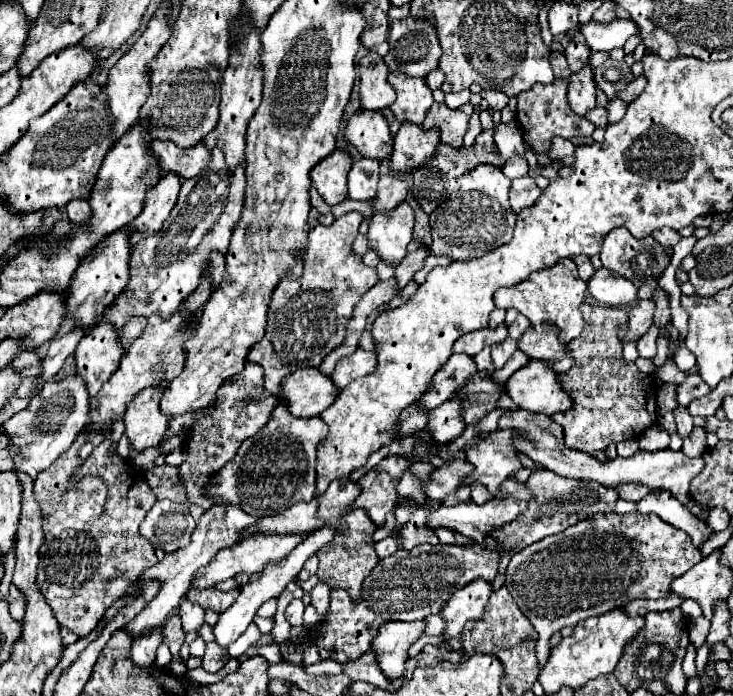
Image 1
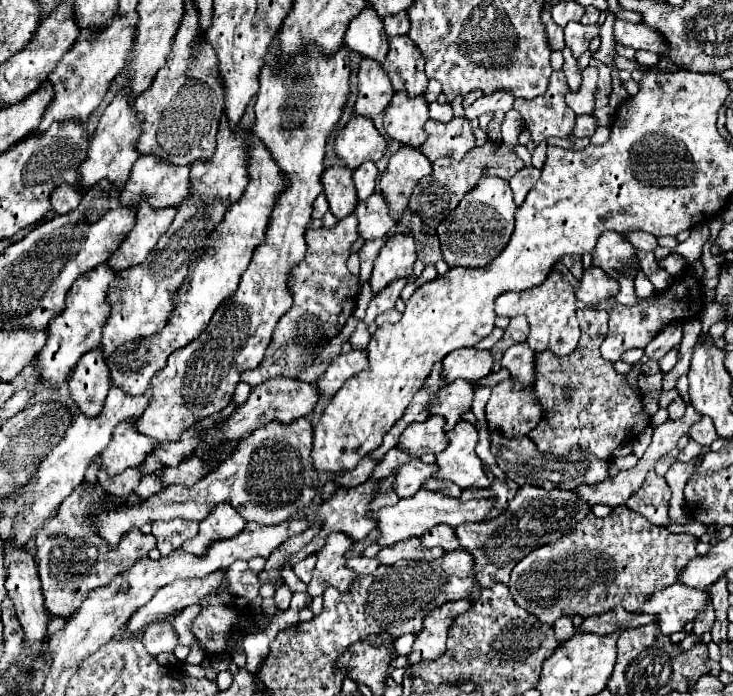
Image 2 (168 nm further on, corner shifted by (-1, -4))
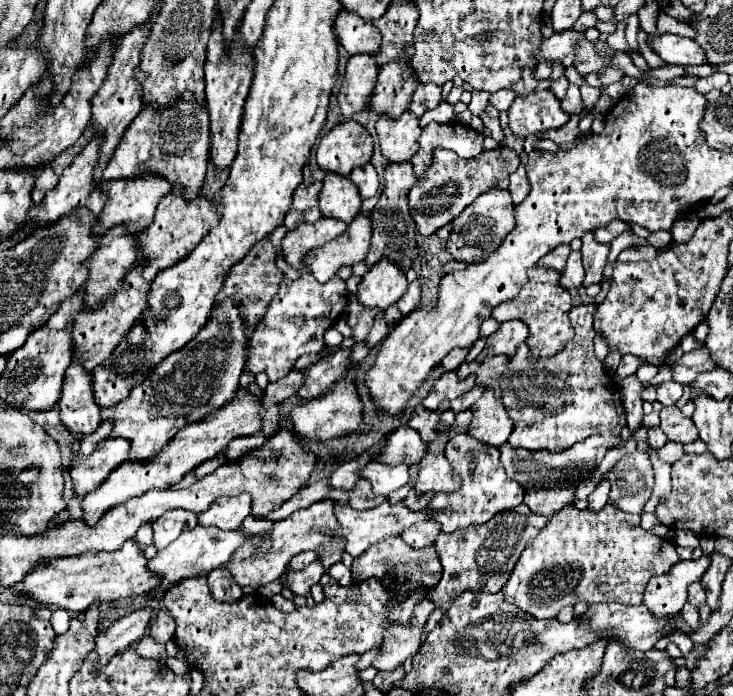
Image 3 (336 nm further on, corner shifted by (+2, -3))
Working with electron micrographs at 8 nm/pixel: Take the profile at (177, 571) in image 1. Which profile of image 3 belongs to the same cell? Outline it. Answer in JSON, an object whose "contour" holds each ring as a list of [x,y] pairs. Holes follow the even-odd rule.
{"contour":[[[239,494],[235,498],[213,500],[211,506],[199,514],[201,526],[217,526],[221,530],[237,530],[251,514],[251,496]]]}

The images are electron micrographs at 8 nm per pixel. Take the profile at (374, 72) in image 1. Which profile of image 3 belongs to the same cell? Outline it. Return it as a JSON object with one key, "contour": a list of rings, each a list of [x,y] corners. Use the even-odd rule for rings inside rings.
{"contour":[[[351,56],[347,62],[347,72],[343,78],[343,86],[337,94],[341,114],[351,118],[355,112],[365,110],[371,92],[377,80],[377,66],[373,56]]]}

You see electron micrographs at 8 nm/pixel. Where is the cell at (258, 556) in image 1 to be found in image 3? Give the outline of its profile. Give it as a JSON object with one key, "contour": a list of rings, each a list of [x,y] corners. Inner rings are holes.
{"contour":[[[151,608],[131,612],[123,618],[119,618],[117,622],[113,622],[103,634],[97,636],[93,652],[97,654],[99,670],[111,660],[111,656],[127,650],[129,644],[139,642],[145,636],[145,632],[147,632],[145,628],[151,622],[151,616],[155,616],[155,612]]]}

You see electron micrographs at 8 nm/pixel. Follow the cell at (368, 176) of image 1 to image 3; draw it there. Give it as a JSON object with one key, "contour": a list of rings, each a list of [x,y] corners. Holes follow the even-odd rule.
{"contour":[[[371,162],[353,168],[349,178],[351,178],[351,182],[357,184],[357,188],[361,192],[361,198],[371,198],[379,192],[379,176],[377,176]]]}

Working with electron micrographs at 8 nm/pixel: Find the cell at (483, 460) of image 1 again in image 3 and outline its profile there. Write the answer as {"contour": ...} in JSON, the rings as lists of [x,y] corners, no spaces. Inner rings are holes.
{"contour":[[[449,426],[437,436],[435,442],[427,444],[427,454],[419,462],[419,474],[417,482],[413,484],[413,490],[417,494],[425,492],[451,492],[459,488],[459,480],[451,476],[451,466],[447,464],[447,458],[443,456],[443,448],[449,440]]]}

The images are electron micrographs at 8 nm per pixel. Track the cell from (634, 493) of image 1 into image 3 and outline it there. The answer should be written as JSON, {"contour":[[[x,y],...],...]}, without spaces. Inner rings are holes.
{"contour":[[[565,488],[565,490],[539,490],[539,492],[529,492],[525,494],[525,506],[533,514],[541,516],[553,516],[553,512],[561,510],[563,506],[573,502],[575,488]]]}

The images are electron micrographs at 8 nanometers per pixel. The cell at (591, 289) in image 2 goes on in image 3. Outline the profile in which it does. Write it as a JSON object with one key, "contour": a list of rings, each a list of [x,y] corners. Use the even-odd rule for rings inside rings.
{"contour":[[[571,252],[567,258],[565,268],[561,270],[561,280],[559,284],[563,284],[563,288],[579,288],[583,282],[585,270],[583,270],[583,262],[581,262],[581,252]]]}

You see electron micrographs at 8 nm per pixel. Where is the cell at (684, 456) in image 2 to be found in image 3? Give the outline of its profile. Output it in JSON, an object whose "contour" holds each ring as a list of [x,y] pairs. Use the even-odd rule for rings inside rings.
{"contour":[[[667,440],[667,444],[657,450],[657,458],[663,460],[663,462],[667,462],[667,464],[673,464],[675,458],[679,458],[679,456],[683,456],[683,446],[675,444],[671,440]]]}

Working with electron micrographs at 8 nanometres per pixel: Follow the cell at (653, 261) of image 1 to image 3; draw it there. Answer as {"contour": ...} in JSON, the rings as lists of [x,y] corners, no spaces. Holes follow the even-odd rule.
{"contour":[[[591,232],[583,234],[583,246],[581,246],[581,254],[583,254],[583,266],[585,266],[585,278],[583,278],[583,286],[589,284],[597,284],[603,276],[603,268],[605,268],[605,260],[609,254],[609,244],[599,244]]]}

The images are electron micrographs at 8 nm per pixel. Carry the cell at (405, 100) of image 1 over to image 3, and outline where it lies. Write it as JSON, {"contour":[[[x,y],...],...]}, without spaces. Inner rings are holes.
{"contour":[[[405,112],[399,120],[379,118],[377,120],[377,136],[381,154],[389,162],[407,162],[419,152],[417,138],[421,134],[419,120],[415,114]]]}

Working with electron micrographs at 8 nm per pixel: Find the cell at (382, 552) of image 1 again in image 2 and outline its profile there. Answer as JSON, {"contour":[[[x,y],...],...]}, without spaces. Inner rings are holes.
{"contour":[[[350,557],[346,565],[352,567],[358,575],[366,575],[366,573],[372,573],[380,565],[380,561],[376,557]]]}

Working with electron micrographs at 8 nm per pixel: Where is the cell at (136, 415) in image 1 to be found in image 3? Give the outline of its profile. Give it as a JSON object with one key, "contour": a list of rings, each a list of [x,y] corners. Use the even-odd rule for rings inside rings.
{"contour":[[[105,438],[97,444],[91,456],[75,454],[71,462],[71,478],[73,490],[77,496],[85,496],[87,492],[95,490],[111,470],[119,468],[127,460],[127,440],[123,438]]]}

